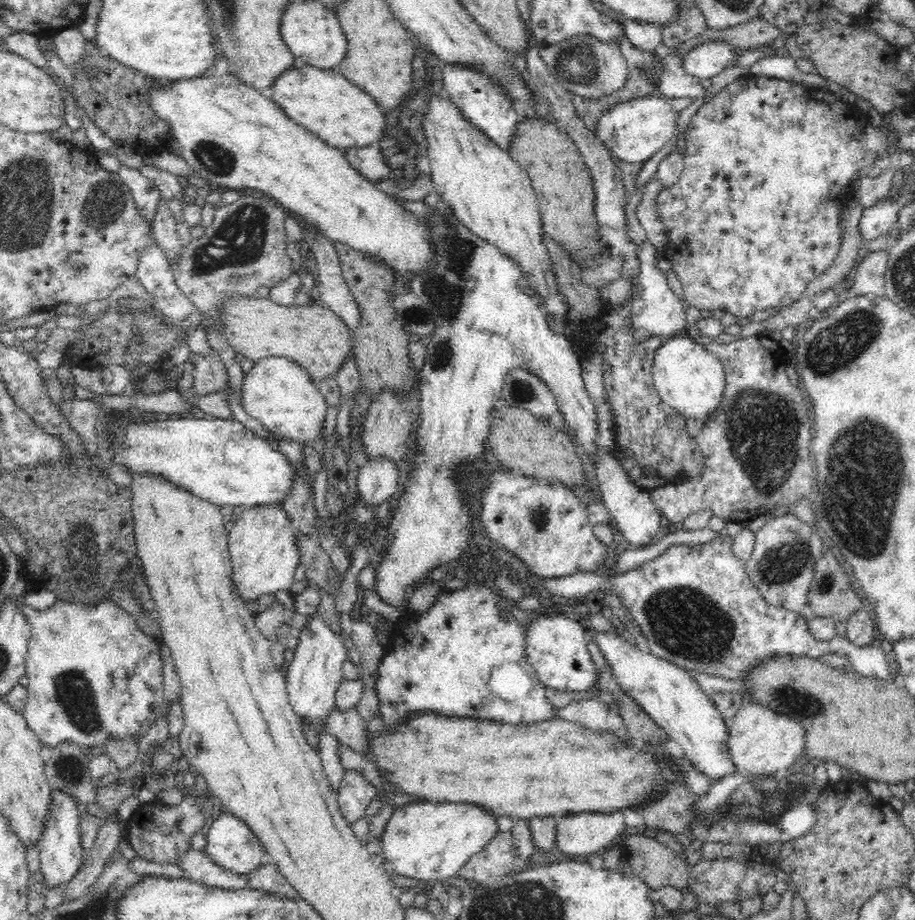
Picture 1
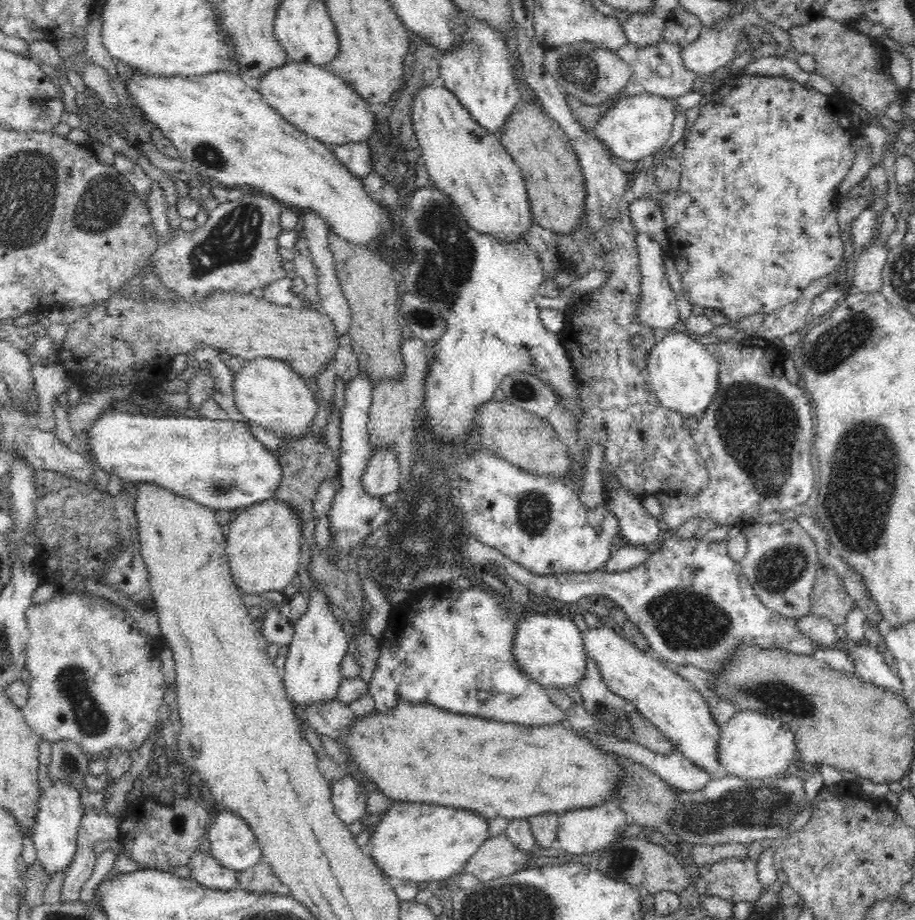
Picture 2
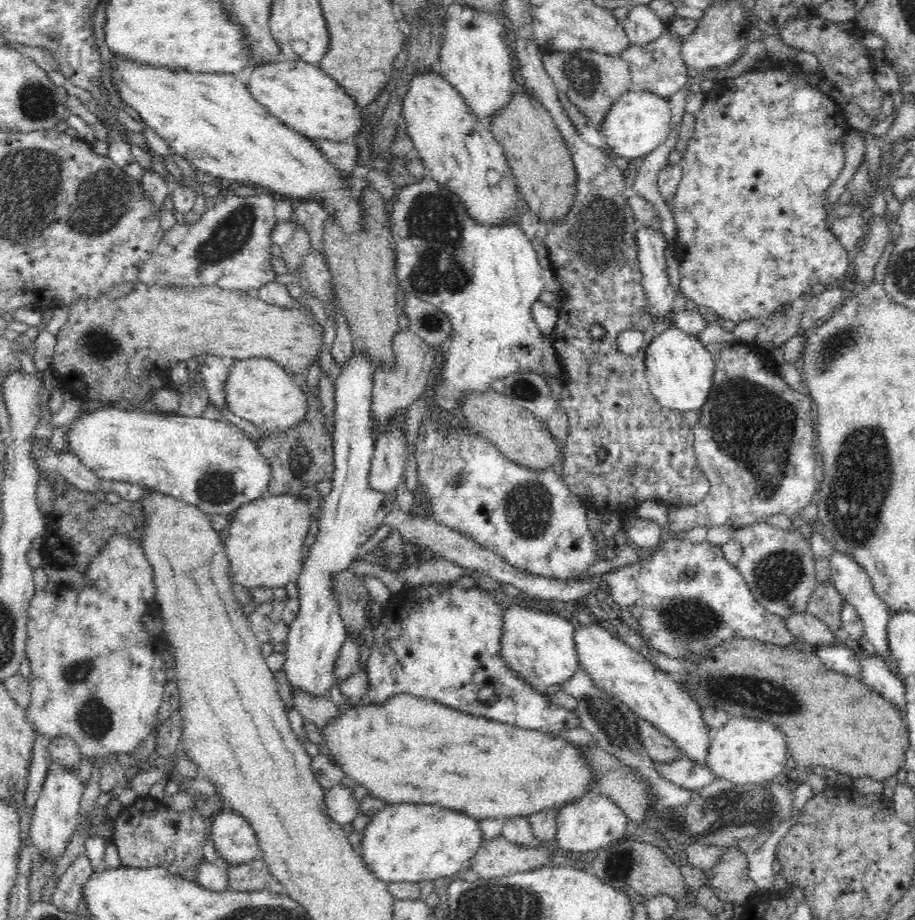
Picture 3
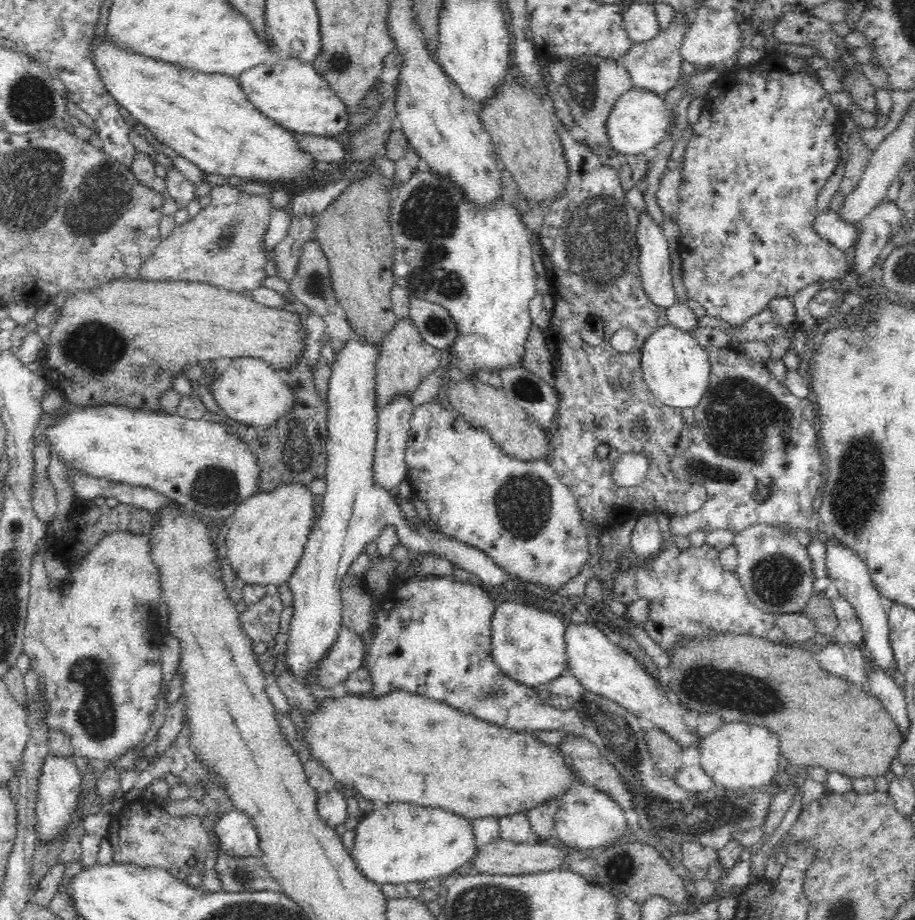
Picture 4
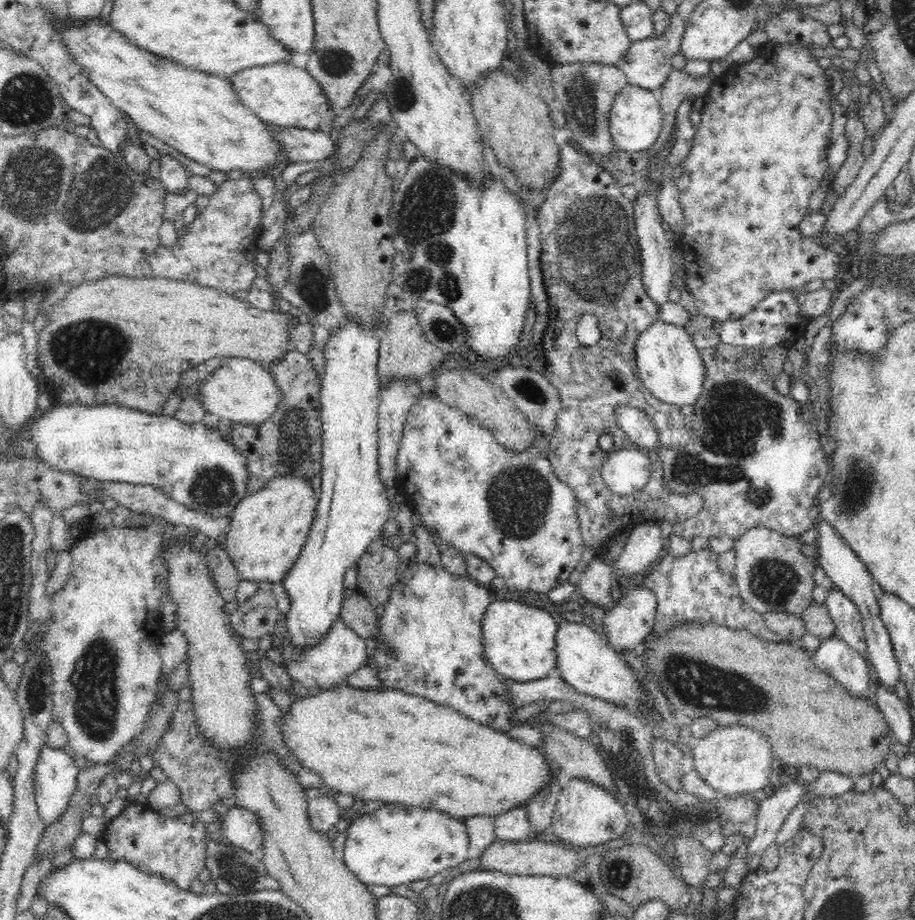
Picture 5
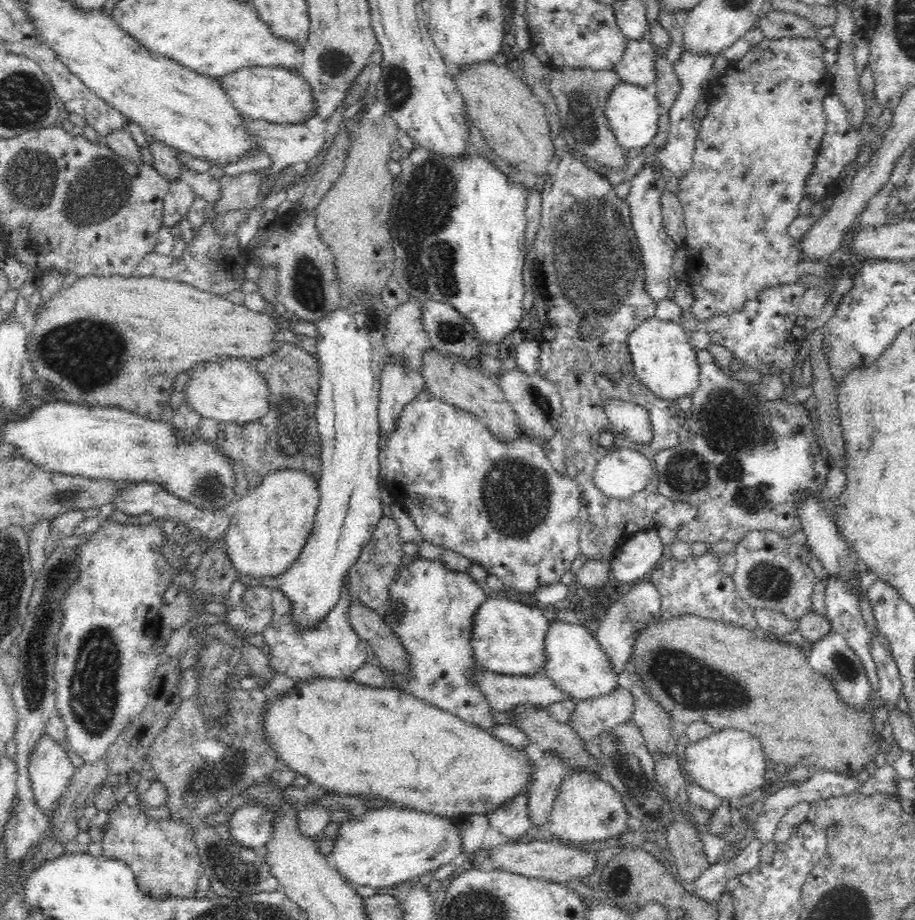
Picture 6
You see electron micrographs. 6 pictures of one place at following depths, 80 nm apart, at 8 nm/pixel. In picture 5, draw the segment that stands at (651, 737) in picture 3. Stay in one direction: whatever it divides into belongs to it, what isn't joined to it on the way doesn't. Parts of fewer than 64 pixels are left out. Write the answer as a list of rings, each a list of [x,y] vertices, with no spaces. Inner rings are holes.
[[[653,738],[652,742],[652,754],[655,762],[655,771],[658,773],[658,777],[662,779],[662,782],[668,784],[668,787],[672,791],[680,791],[683,789],[684,771],[681,766],[683,763],[683,753],[678,749],[676,744],[672,744],[663,738]]]

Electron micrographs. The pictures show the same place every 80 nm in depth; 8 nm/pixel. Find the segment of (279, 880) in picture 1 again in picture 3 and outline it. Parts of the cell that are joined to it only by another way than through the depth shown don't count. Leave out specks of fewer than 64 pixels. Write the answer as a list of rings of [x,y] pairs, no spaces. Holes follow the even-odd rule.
[[[262,858],[252,860],[248,864],[232,866],[226,862],[220,862],[228,873],[231,891],[252,892],[259,890],[269,890],[272,893],[283,893],[285,889],[278,882]]]

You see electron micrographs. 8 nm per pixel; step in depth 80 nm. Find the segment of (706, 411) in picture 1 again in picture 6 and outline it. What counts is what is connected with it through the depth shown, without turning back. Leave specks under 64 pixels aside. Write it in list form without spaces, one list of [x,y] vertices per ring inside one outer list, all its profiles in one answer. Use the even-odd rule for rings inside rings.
[[[648,318],[630,334],[628,349],[630,349],[636,379],[656,396],[676,401],[684,396],[690,397],[699,386],[700,366],[696,351],[690,345],[689,338],[679,322]]]

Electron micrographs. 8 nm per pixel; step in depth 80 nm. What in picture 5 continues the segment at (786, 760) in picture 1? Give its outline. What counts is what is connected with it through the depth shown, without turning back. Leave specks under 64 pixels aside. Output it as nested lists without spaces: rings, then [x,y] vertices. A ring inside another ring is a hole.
[[[719,726],[714,732],[693,742],[691,751],[693,768],[702,777],[702,781],[726,797],[764,789],[774,774],[774,755],[769,738],[746,726]]]

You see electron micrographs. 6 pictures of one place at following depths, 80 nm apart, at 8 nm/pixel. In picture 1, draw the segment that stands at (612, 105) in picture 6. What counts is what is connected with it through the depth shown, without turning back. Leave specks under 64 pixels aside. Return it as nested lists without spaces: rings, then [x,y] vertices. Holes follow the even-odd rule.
[[[652,94],[651,97],[622,102],[599,118],[594,128],[596,136],[612,151],[614,157],[630,164],[646,162],[665,144],[678,138],[675,128],[679,112],[674,110],[669,101],[663,96]]]

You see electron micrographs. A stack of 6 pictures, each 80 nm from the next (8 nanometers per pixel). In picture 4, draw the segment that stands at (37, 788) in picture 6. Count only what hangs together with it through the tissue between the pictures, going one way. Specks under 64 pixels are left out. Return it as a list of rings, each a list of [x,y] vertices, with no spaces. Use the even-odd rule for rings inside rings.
[[[46,755],[40,782],[38,782],[38,798],[35,814],[38,820],[37,833],[41,842],[54,842],[64,832],[68,832],[68,826],[72,822],[76,804],[82,794],[82,775],[74,763],[72,757]]]

